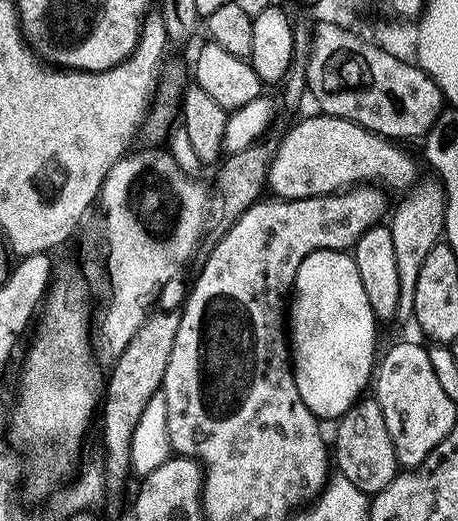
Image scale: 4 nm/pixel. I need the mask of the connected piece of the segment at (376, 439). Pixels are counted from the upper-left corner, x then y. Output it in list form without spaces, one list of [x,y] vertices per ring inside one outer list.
[[[360,398],[349,411],[337,421],[339,429],[333,440],[333,460],[337,472],[353,482],[354,486],[368,494],[381,491],[400,471],[401,465],[393,450],[393,438],[389,438],[389,429],[385,427],[385,414],[373,398]]]

